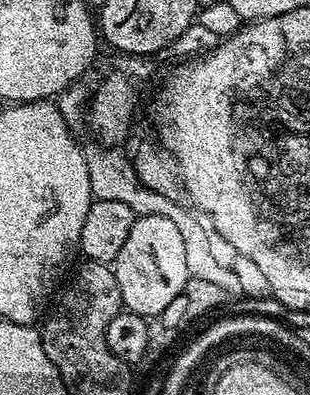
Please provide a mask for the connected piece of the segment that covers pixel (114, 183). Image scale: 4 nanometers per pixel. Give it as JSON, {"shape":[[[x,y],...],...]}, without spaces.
{"shape":[[[100,146],[104,148],[88,148],[88,173],[92,183],[92,195],[98,200],[113,200],[114,202],[126,202],[135,216],[161,216],[170,218],[174,226],[178,226],[178,234],[182,234],[182,242],[186,242],[186,270],[189,277],[209,281],[214,285],[222,286],[232,298],[243,297],[241,283],[232,269],[231,263],[222,261],[216,257],[216,248],[212,245],[213,233],[209,225],[191,207],[183,208],[179,199],[164,196],[160,192],[151,192],[136,174],[134,174],[132,161],[126,155],[116,149],[116,146]]]}

